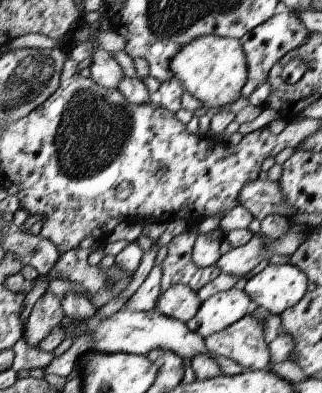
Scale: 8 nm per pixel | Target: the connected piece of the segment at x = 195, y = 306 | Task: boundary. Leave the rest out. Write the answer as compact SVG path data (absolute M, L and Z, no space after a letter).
M176 284L160 295L156 304L158 313L187 324L201 308L198 293L184 284Z

